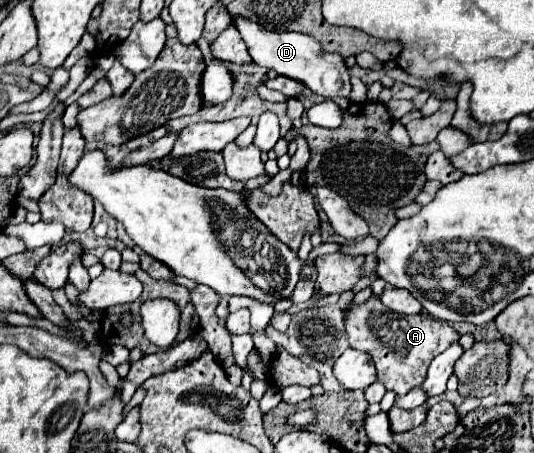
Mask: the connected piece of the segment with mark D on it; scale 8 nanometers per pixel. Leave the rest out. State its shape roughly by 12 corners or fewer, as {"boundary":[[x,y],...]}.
{"boundary":[[240,16],[258,66],[328,100],[350,94],[342,56],[300,32]]}

